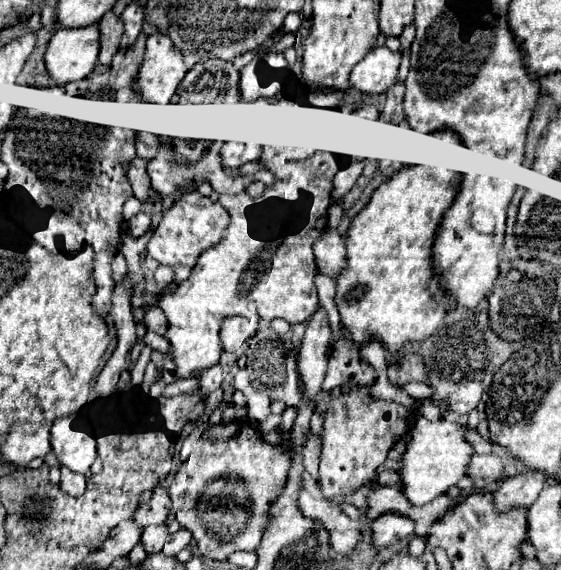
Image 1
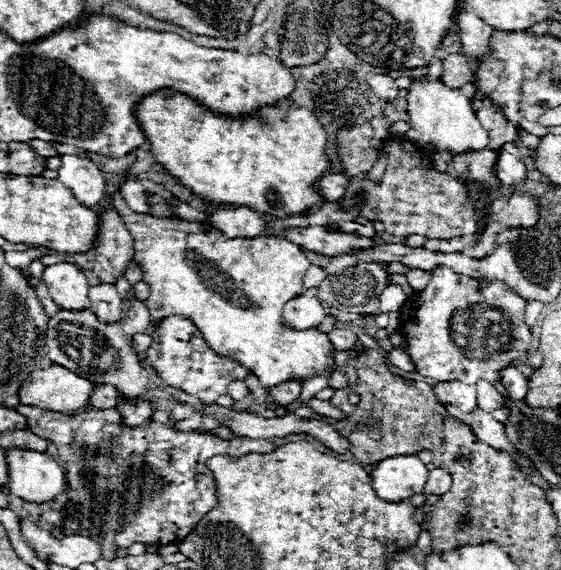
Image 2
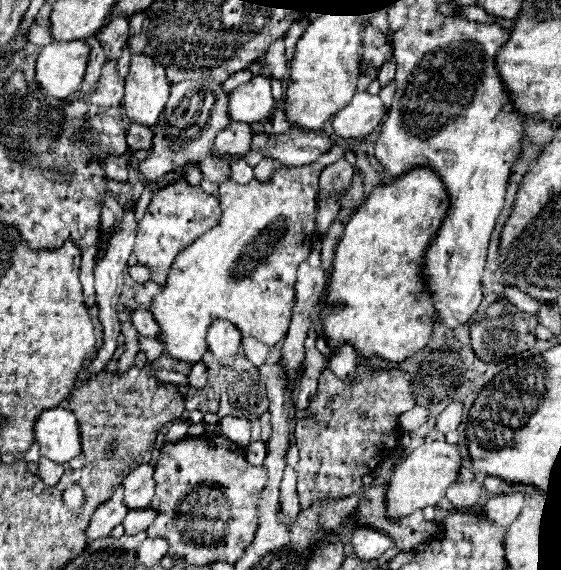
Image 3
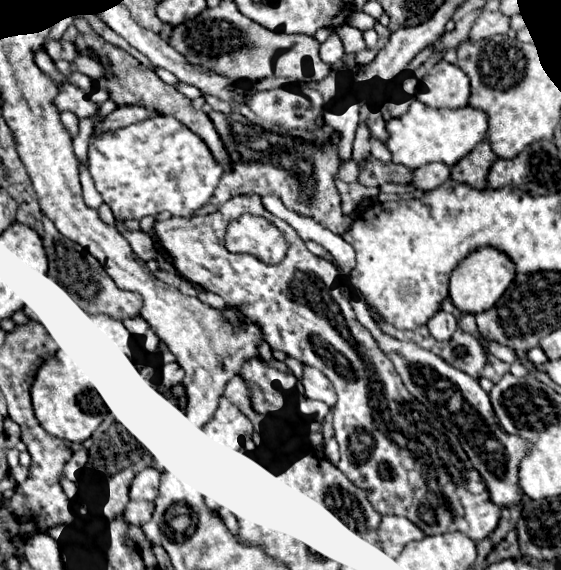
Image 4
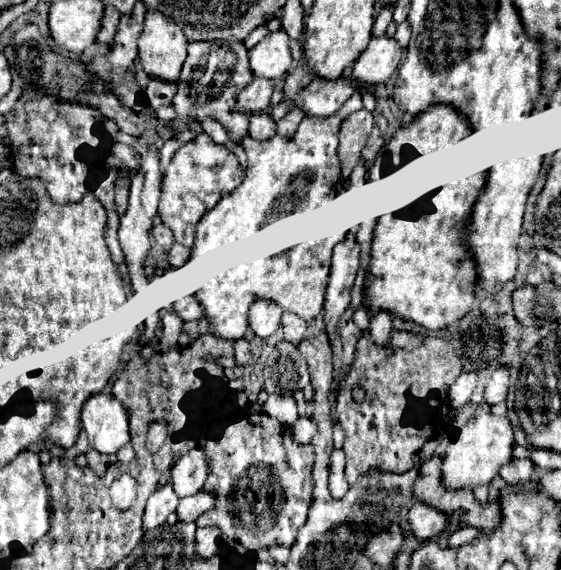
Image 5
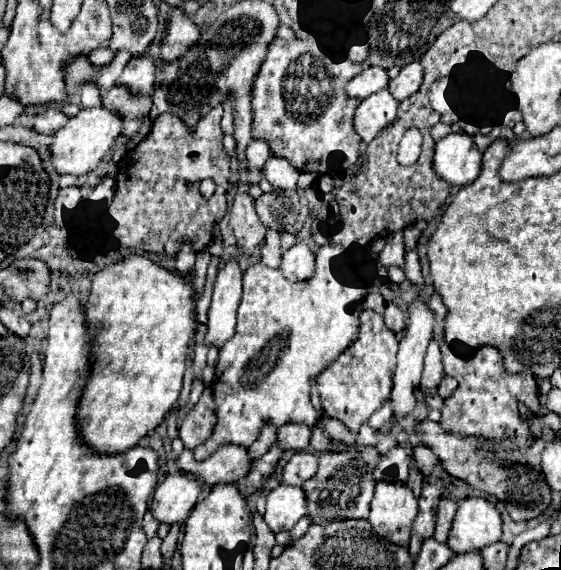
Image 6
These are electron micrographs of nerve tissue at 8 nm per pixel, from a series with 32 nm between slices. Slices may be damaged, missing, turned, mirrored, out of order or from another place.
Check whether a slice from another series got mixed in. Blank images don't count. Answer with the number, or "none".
4

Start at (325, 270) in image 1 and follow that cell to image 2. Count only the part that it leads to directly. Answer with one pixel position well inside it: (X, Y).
(235, 221)

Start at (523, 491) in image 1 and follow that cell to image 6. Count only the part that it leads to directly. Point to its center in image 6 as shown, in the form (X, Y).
(6, 110)

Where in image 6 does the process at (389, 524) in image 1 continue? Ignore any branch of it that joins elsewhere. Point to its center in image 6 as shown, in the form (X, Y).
(138, 75)

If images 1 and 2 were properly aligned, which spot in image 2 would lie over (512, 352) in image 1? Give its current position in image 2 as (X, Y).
(342, 45)

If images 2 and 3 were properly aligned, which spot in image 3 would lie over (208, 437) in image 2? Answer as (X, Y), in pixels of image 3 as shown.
(95, 244)

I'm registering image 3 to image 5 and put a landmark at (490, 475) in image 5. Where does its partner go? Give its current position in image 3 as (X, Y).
(439, 497)

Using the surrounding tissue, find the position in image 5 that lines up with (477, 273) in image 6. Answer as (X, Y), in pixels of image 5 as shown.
(79, 283)

